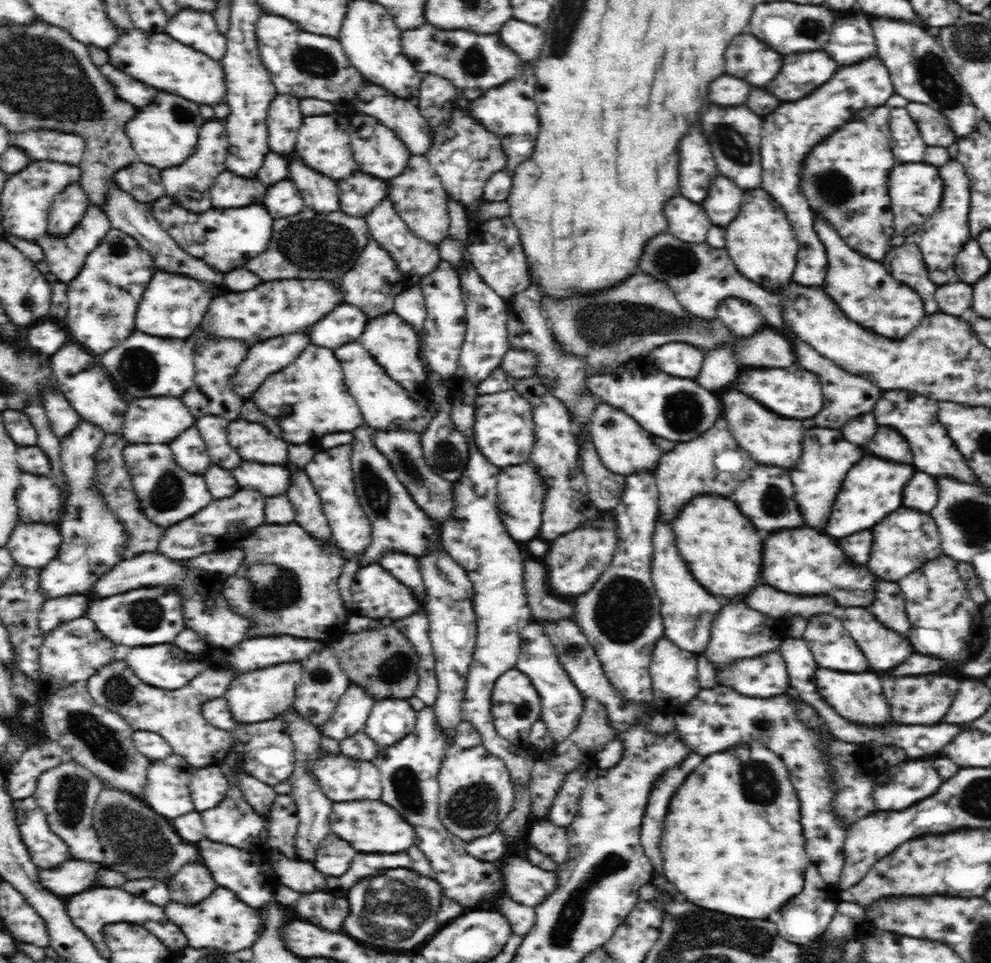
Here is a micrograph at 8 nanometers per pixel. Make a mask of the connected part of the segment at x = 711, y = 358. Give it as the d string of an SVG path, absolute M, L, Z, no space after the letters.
M714 347L714 350L706 350L704 354L704 366L697 375L696 382L706 390L716 392L738 376L740 366L736 364L732 349Z

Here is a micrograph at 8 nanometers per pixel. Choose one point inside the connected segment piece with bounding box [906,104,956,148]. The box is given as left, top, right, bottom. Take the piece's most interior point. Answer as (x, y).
(933, 126)

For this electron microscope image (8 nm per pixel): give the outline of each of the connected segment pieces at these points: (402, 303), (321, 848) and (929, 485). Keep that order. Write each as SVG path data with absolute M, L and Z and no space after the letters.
M408 284L395 297L393 313L415 327L419 338L423 338L422 324L426 318L425 299L419 285Z
M330 834L318 846L318 857L313 864L325 876L342 876L350 868L354 854L356 850L348 842Z
M916 472L904 488L902 502L908 508L928 514L938 502L938 486L934 486L934 478L926 472Z

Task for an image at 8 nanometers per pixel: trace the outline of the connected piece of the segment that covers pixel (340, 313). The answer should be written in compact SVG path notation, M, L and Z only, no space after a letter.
M344 302L309 326L310 344L334 350L358 341L368 321L364 312Z

